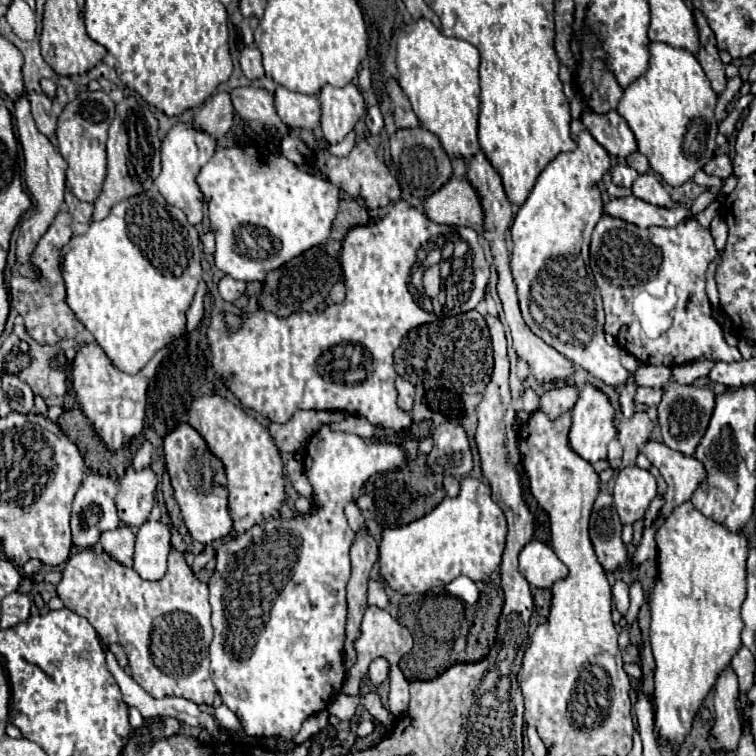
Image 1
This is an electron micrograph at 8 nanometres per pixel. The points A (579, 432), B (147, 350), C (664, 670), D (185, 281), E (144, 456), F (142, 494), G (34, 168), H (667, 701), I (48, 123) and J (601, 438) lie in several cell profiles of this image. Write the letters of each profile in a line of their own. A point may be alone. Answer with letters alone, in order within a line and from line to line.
A J
B D
C H
E
F
G
I

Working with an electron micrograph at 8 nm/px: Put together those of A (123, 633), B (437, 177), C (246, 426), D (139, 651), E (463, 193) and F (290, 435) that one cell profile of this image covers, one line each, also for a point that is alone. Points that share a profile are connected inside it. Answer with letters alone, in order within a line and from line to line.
A D
B
C
E
F

